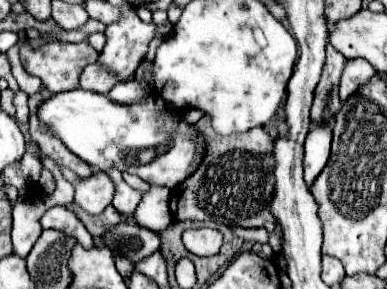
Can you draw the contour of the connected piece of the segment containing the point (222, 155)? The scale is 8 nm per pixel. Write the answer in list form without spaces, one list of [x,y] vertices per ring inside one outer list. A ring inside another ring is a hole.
[[[203,116],[195,128],[205,136],[207,154],[197,172],[177,188],[177,198],[171,202],[175,220],[215,220],[225,222],[231,228],[261,228],[267,222],[275,222],[275,216],[269,210],[271,194],[275,190],[275,158],[273,138],[267,134],[267,130],[257,126],[247,134],[221,138],[221,134],[215,134],[207,116]]]

